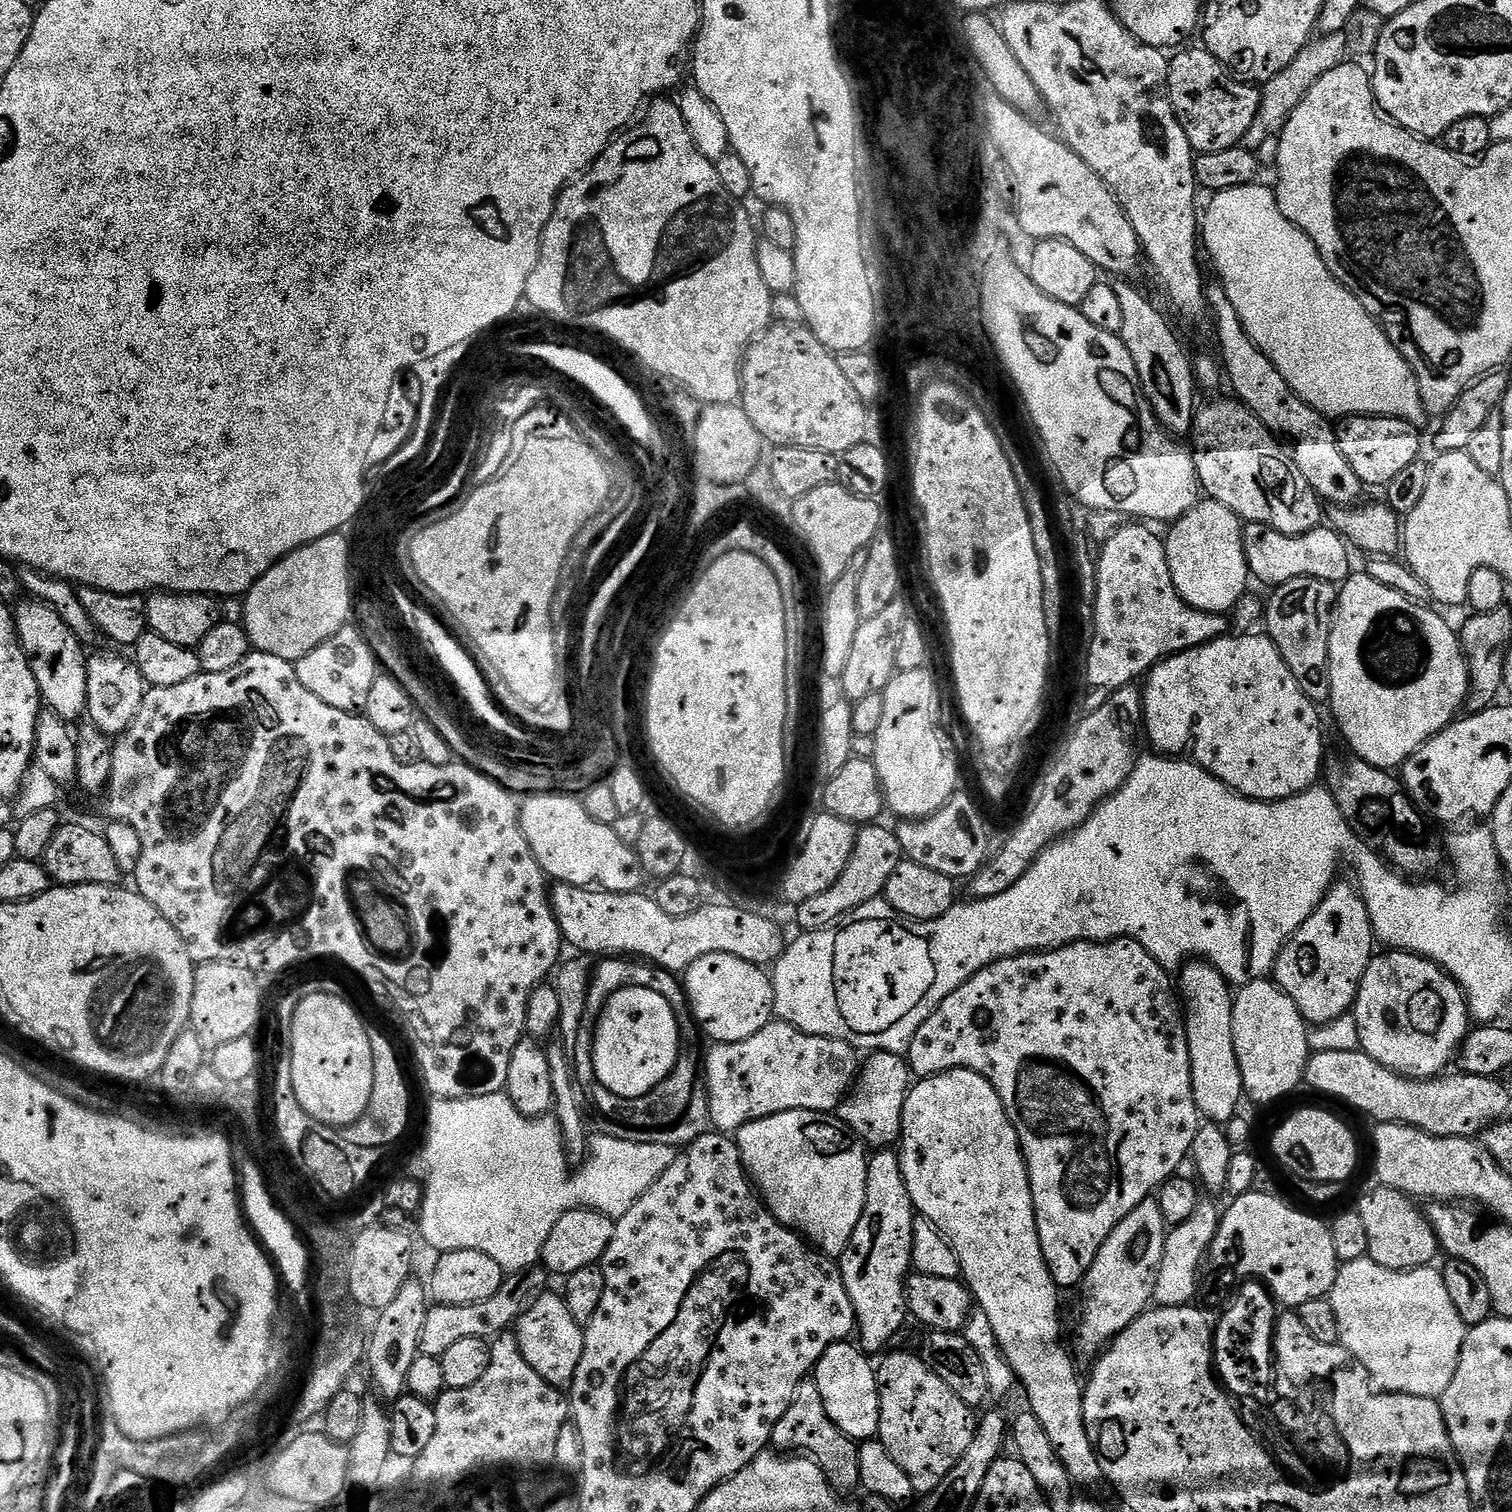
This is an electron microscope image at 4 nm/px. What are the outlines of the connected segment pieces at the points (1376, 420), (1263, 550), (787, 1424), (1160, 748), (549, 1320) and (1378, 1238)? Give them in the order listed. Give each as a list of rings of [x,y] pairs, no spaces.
[[[1349,416],[1341,424],[1344,425],[1336,428],[1338,446],[1342,454],[1346,454],[1346,462],[1350,462],[1361,484],[1369,489],[1383,489],[1394,482],[1396,475],[1406,470],[1410,462],[1421,459],[1421,429],[1411,420],[1399,420],[1393,416]]]
[[[1248,526],[1244,530],[1244,553],[1249,573],[1271,586],[1285,584],[1294,578],[1322,578],[1340,586],[1354,572],[1349,543],[1331,526],[1321,526],[1301,536],[1278,534],[1273,528]]]
[[[815,1379],[804,1380],[798,1386],[794,1398],[790,1402],[790,1410],[778,1418],[778,1426],[774,1426],[771,1447],[781,1454],[803,1454],[816,1461],[824,1472],[828,1484],[838,1494],[857,1491],[860,1488],[860,1471],[858,1470],[857,1441],[852,1440],[826,1414],[826,1406],[822,1406],[822,1398],[818,1394]]]
[[[1225,634],[1218,640],[1212,640],[1201,648],[1191,648],[1176,656],[1168,656],[1154,665],[1142,684],[1144,694],[1144,730],[1147,743],[1152,743],[1157,753],[1173,758],[1190,758],[1199,768],[1205,768],[1214,778],[1218,778],[1227,788],[1240,792],[1252,800],[1285,800],[1305,792],[1321,779],[1322,769],[1326,763],[1324,756],[1324,732],[1320,729],[1321,709],[1306,694],[1302,694],[1302,686],[1294,682],[1294,674],[1290,674],[1290,666],[1282,658],[1278,646],[1266,634]]]
[[[545,1294],[517,1318],[514,1325],[514,1335],[522,1350],[522,1358],[542,1376],[548,1384],[557,1386],[571,1385],[574,1374],[578,1370],[578,1362],[582,1358],[584,1345],[584,1329],[574,1322],[570,1310],[566,1310],[563,1295]]]
[[[1376,1186],[1360,1200],[1358,1211],[1366,1225],[1367,1259],[1378,1262],[1390,1270],[1409,1272],[1415,1268],[1427,1268],[1438,1253],[1436,1232],[1430,1226],[1427,1215],[1415,1208],[1413,1201],[1403,1192]]]

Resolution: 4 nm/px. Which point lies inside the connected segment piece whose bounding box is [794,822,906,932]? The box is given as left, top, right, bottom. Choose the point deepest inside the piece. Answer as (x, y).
(877, 853)

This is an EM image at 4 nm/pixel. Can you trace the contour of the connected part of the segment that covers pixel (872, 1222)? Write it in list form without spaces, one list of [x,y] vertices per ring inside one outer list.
[[[892,1150],[873,1151],[866,1174],[866,1206],[844,1255],[838,1260],[842,1282],[856,1315],[858,1344],[865,1353],[883,1353],[889,1347],[887,1344],[899,1334],[904,1319],[909,1319],[904,1286],[912,1268],[915,1221],[899,1155]]]

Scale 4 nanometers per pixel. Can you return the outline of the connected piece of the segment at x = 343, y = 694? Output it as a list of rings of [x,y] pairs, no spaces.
[[[345,626],[338,630],[322,646],[314,646],[310,654],[295,661],[298,682],[322,698],[326,706],[334,706],[334,710],[343,712],[363,713],[367,700],[370,699],[370,689],[378,675],[378,656],[373,652],[372,645],[368,643],[367,635],[359,627]]]

